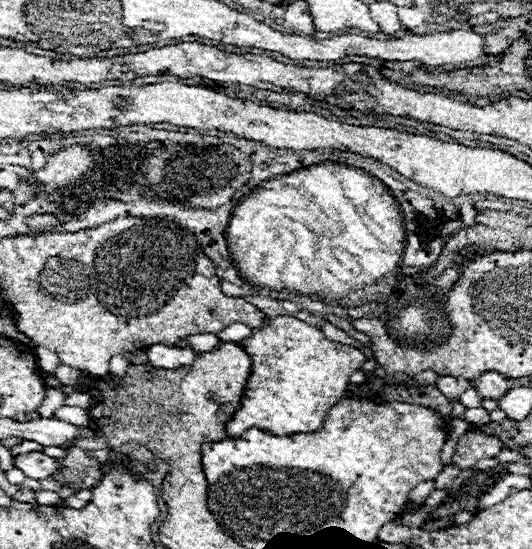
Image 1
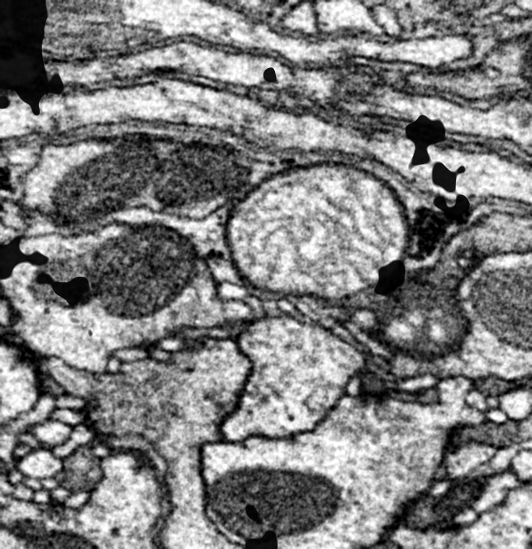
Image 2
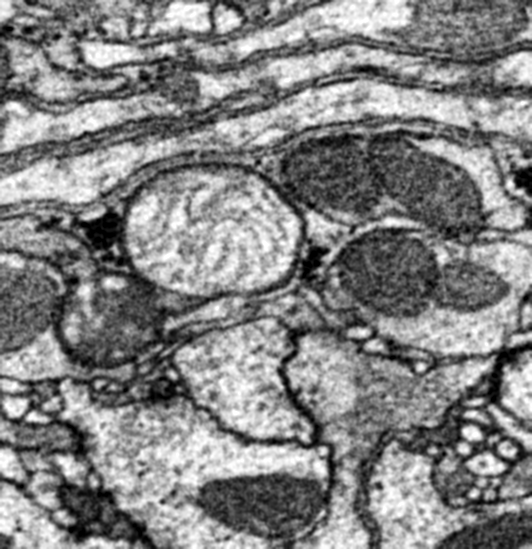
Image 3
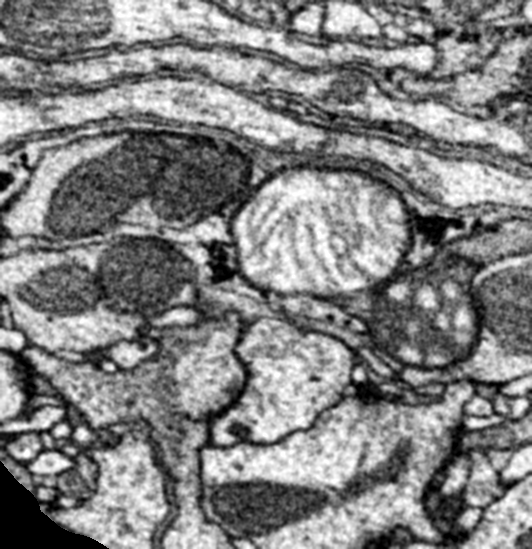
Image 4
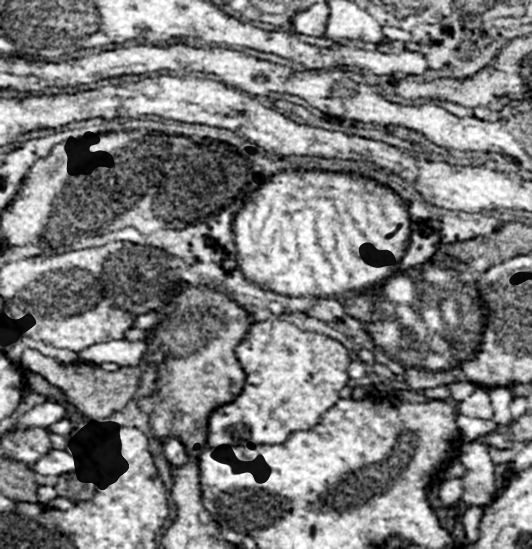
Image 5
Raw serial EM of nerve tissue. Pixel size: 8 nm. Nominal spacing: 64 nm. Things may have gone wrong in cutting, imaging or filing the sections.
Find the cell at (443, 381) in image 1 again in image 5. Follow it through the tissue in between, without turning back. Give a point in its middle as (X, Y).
(321, 502)

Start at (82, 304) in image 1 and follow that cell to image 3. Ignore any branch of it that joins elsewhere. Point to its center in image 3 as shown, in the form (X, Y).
(453, 299)

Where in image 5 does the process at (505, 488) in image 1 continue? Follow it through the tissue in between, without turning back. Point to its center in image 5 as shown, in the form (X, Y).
(479, 489)

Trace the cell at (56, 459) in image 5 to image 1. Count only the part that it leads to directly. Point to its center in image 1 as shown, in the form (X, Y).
(37, 465)

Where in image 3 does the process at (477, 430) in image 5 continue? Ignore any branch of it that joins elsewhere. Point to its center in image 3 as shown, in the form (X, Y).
(33, 417)

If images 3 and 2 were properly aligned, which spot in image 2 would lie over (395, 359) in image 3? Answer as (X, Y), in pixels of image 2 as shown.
(136, 359)

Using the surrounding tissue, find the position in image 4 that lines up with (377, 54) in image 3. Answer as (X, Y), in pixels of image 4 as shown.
(154, 54)

